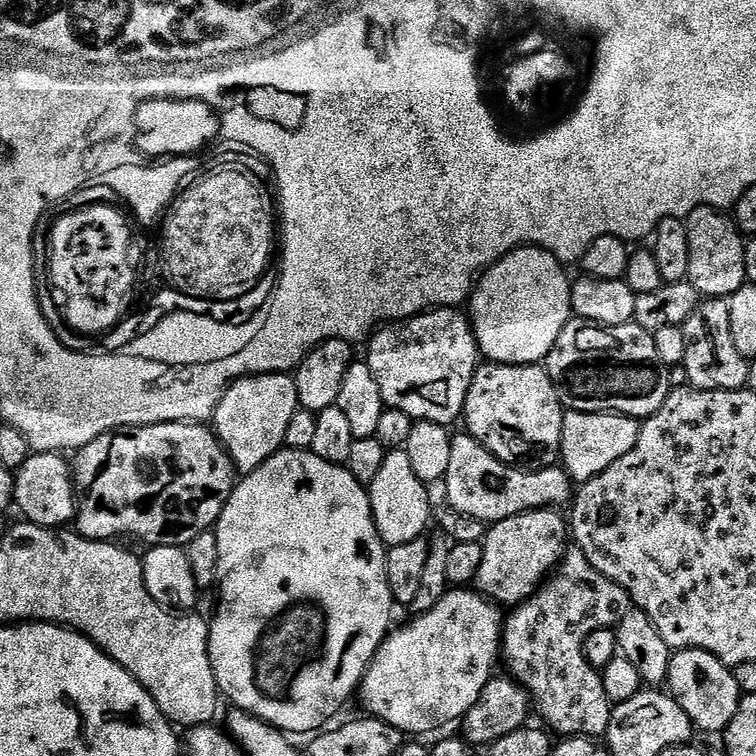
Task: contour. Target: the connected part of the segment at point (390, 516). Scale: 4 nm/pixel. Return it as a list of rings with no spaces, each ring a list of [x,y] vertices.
[[[404,450],[389,451],[386,462],[382,462],[382,470],[378,470],[378,478],[374,478],[370,486],[376,529],[388,548],[414,542],[425,535],[432,516],[428,492],[429,485],[423,484],[420,476],[414,474],[411,455]]]

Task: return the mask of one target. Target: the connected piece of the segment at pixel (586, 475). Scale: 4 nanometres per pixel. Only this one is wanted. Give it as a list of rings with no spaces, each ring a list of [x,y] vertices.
[[[565,411],[562,422],[562,442],[559,463],[568,477],[582,486],[593,480],[602,470],[614,466],[618,458],[630,454],[638,442],[641,421],[634,416],[623,416],[617,412],[570,412]]]

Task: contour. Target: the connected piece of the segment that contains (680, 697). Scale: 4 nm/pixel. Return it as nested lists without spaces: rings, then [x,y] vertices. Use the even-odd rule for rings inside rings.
[[[682,648],[673,651],[666,688],[678,702],[678,706],[686,710],[686,714],[699,731],[701,728],[704,732],[723,733],[730,718],[738,714],[742,693],[736,681],[736,673],[706,650]]]

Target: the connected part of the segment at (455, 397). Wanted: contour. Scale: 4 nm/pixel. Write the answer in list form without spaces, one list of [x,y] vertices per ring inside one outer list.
[[[433,308],[419,316],[411,316],[409,320],[381,327],[367,344],[366,362],[374,379],[378,381],[378,390],[382,390],[382,398],[387,407],[402,410],[402,414],[406,414],[414,422],[425,420],[434,422],[437,426],[452,426],[455,420],[457,423],[463,417],[466,394],[478,367],[476,335],[473,334],[469,317],[465,313],[463,316],[456,308]]]

